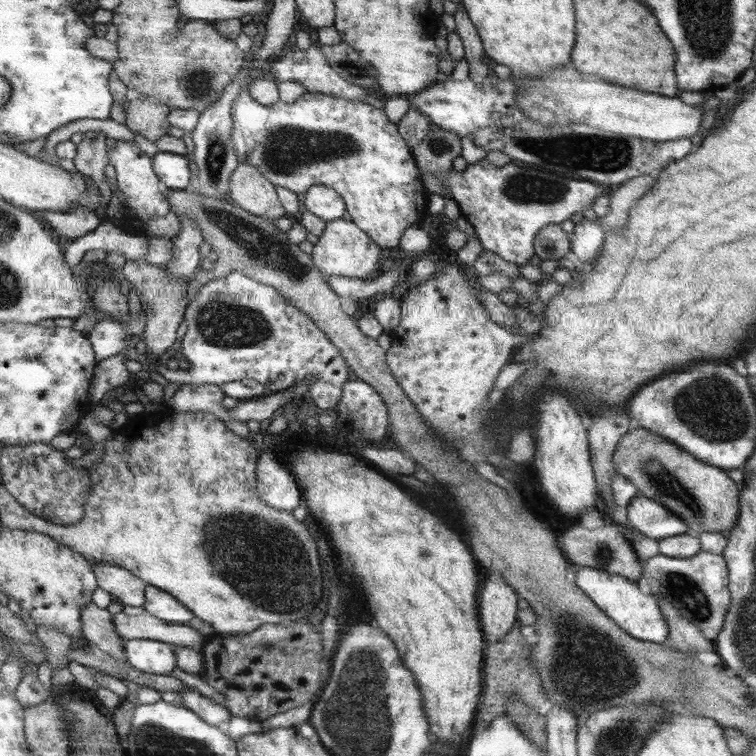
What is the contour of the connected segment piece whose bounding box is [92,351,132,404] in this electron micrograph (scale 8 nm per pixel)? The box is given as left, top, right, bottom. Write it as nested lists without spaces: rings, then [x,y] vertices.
[[[122,351],[97,363],[96,374],[92,380],[92,399],[94,404],[98,404],[106,392],[110,392],[114,388],[122,388],[122,386],[128,384],[130,376],[132,376],[124,363],[128,359],[126,351]]]

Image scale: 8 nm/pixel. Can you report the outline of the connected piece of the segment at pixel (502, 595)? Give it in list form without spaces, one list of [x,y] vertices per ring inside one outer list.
[[[490,576],[483,581],[481,590],[481,621],[485,629],[486,642],[495,643],[505,638],[518,623],[517,613],[521,597],[517,589],[498,577]]]

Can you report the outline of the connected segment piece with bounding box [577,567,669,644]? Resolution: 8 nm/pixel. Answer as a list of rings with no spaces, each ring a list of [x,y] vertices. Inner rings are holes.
[[[589,567],[578,568],[577,584],[602,612],[630,633],[630,636],[656,644],[662,644],[669,636],[669,623],[662,613],[658,598],[652,593],[642,593],[638,584],[628,581],[625,577]]]

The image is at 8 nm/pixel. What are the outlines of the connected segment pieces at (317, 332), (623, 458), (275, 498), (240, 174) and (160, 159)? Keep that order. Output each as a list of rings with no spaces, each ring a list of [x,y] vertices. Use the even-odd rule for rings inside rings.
[[[231,272],[198,288],[196,298],[187,304],[184,320],[188,326],[186,335],[182,338],[182,354],[190,363],[189,369],[172,370],[146,360],[146,366],[157,370],[168,382],[200,386],[254,379],[263,384],[266,394],[270,395],[312,378],[312,382],[308,384],[308,394],[318,408],[330,410],[341,400],[344,384],[351,378],[349,363],[341,355],[341,349],[329,340],[328,334],[307,313],[302,312],[297,305],[290,304],[273,285],[266,285],[241,272]]]
[[[636,426],[621,439],[613,456],[618,475],[628,478],[640,494],[661,502],[686,521],[692,534],[732,530],[740,518],[740,485],[724,469],[698,460],[658,433]]]
[[[262,451],[258,460],[258,493],[272,508],[292,512],[302,502],[302,490],[283,460],[273,452]]]
[[[239,162],[230,176],[226,198],[239,208],[269,219],[289,216],[277,196],[276,186],[256,166]]]
[[[158,151],[152,160],[157,176],[165,182],[167,188],[185,190],[190,184],[188,160],[184,155]]]

